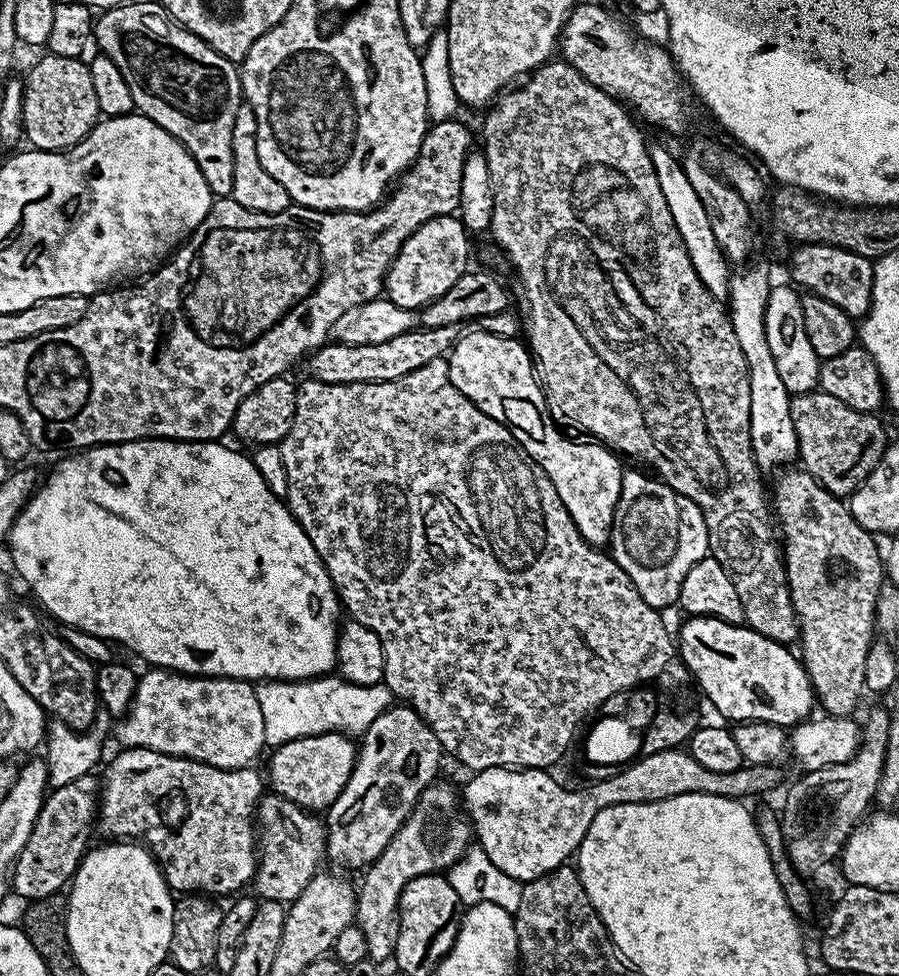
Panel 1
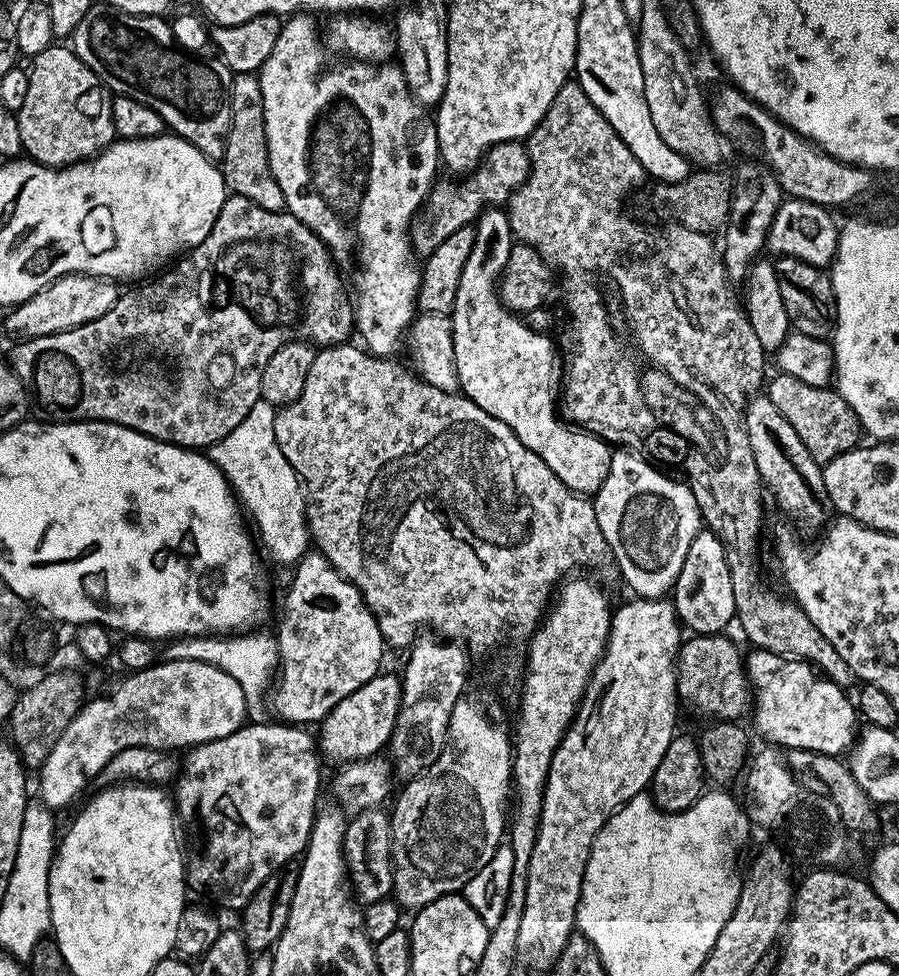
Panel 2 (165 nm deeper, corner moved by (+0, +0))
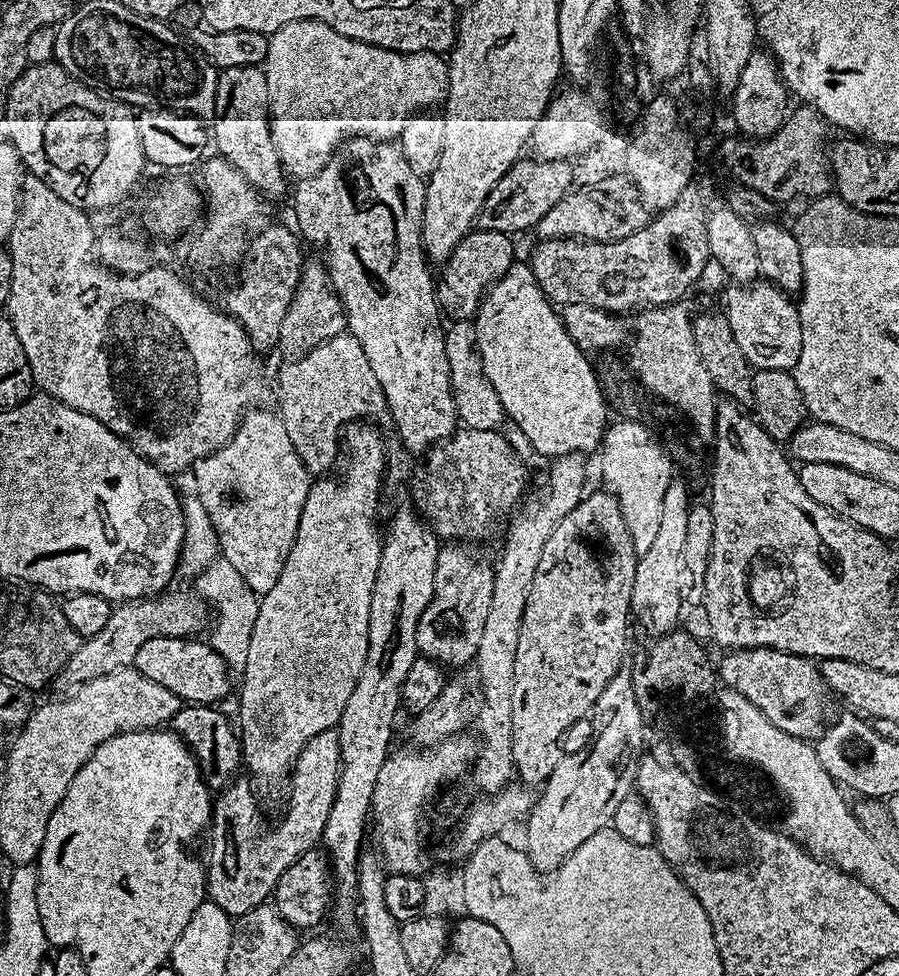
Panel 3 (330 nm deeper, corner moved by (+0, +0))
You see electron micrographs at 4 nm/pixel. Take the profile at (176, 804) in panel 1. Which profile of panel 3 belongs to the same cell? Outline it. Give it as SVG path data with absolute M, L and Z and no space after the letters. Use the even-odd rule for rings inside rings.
M327 728L314 734L298 754L290 777L292 793L288 796L288 813L273 828L267 828L260 821L260 808L251 786L241 778L233 779L212 805L212 849L206 859L207 899L222 906L224 913L233 918L265 903L286 869L302 853L313 851L314 846L321 843L326 818L330 818L330 806L334 806L339 773L338 731Z

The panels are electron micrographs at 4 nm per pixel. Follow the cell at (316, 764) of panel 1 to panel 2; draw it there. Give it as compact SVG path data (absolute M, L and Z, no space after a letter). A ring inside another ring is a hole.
M387 670L381 671L366 686L358 686L354 694L342 698L330 714L319 721L318 751L325 761L333 760L336 766L345 766L353 760L366 760L377 755L380 748L392 739L392 731L398 722L398 710L402 702L401 677Z

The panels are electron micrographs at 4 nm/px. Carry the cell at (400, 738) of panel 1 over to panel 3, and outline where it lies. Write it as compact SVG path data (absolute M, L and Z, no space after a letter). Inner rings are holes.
M448 542L441 547L434 574L434 594L418 622L416 635L419 655L449 669L456 668L452 670L463 669L460 668L463 664L471 665L475 661L478 642L482 638L482 626L486 626L486 613L490 611L490 594L494 594L493 565L487 564L474 549L467 548L464 544L467 543Z

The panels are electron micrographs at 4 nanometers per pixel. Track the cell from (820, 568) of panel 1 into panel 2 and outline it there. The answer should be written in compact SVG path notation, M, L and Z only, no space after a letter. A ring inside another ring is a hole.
M753 395L744 409L744 425L746 438L750 438L750 454L754 454L760 479L767 491L768 488L772 491L777 506L800 528L823 529L826 519L824 520L825 505L822 503L822 465L812 457L810 450L806 450L802 438L798 438L794 426L786 422L782 410L778 410L778 406L770 402L768 395Z

